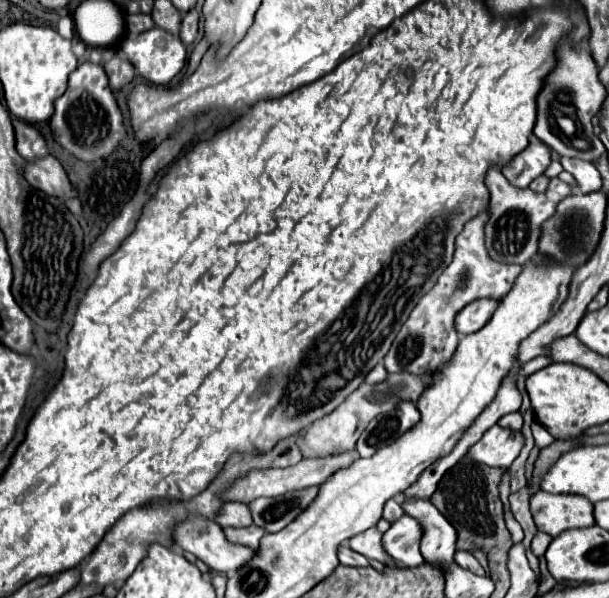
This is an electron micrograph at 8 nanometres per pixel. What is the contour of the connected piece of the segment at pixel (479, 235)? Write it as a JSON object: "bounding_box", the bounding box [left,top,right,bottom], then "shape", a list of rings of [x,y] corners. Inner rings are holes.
{"bounding_box":[383,205,521,377],"shape":[[[489,205],[469,223],[465,223],[463,231],[455,241],[455,257],[451,265],[443,271],[435,287],[419,299],[409,319],[401,327],[401,333],[393,341],[389,353],[385,355],[383,363],[389,373],[403,371],[425,377],[437,371],[437,367],[445,363],[445,359],[449,359],[449,355],[453,355],[453,351],[457,349],[459,337],[455,335],[455,331],[459,335],[469,335],[477,331],[477,327],[483,327],[485,319],[493,315],[493,307],[497,307],[497,299],[501,299],[501,295],[505,295],[505,291],[509,291],[509,287],[513,285],[513,279],[517,277],[517,271],[521,271],[521,265],[497,263],[489,257],[485,249],[487,221],[489,221]],[[453,319],[455,319],[455,327],[453,327]]]}

